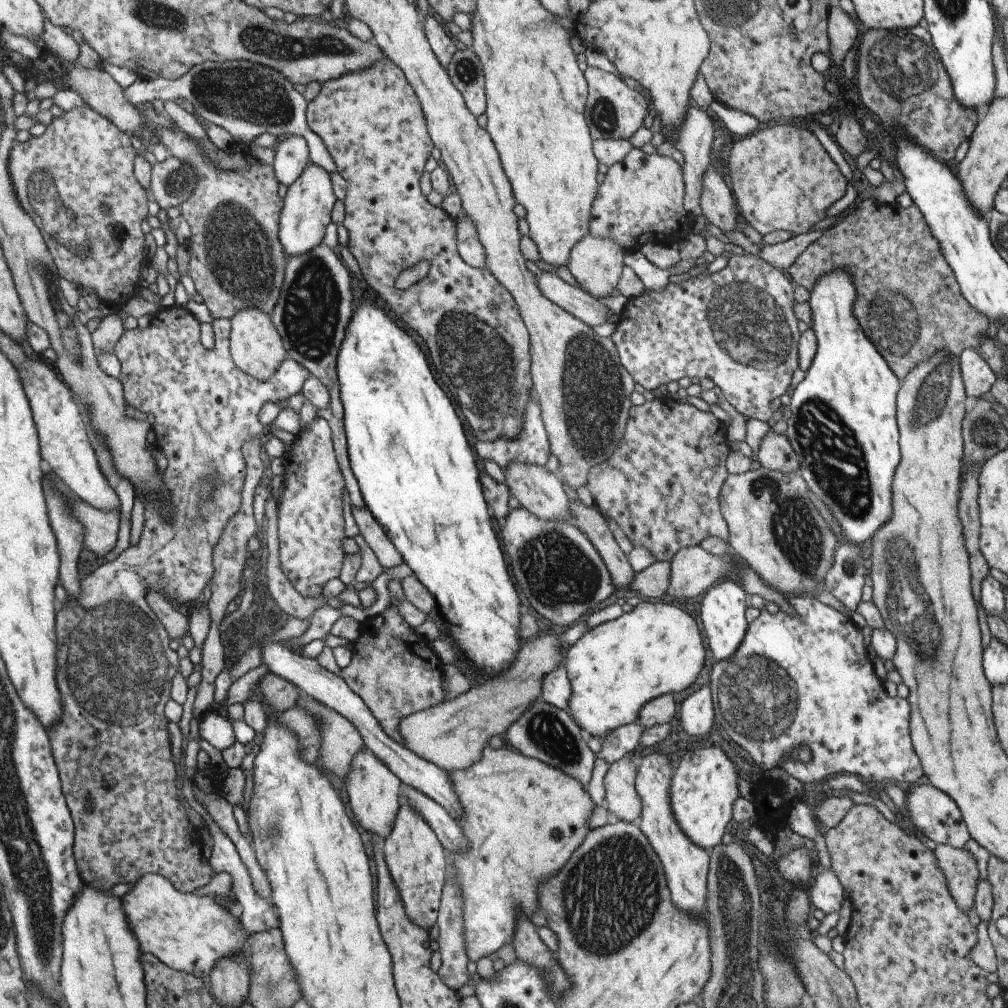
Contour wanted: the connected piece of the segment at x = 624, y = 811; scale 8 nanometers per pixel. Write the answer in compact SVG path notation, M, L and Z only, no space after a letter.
M627 755L610 765L603 779L608 811L628 823L639 822L641 816L641 799L635 788L637 766Z

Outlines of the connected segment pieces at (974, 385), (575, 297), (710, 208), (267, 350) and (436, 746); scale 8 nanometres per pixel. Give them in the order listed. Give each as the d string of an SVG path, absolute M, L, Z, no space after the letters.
M967 349L959 355L961 376L968 399L989 397L997 375L975 349Z
M542 271L535 282L543 296L590 327L607 322L609 308L576 286L570 286L555 272Z
M710 164L704 174L700 196L701 214L722 231L736 231L740 214L735 210L735 198L721 173Z
M256 308L241 309L230 318L230 323L229 350L236 367L262 381L271 378L287 354L271 316Z
M538 634L536 638L525 640L508 669L482 682L476 688L470 688L457 698L443 701L438 705L412 714L400 722L399 730L405 739L406 747L417 756L436 764L448 773L464 771L482 759L484 748L493 736L504 737L508 728L532 705L541 698L542 678L554 671L558 665L564 665L565 652L559 648L559 637L554 634Z

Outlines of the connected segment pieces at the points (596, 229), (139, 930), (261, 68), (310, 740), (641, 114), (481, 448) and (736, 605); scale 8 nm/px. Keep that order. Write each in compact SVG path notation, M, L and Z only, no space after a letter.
M632 148L623 162L614 164L599 185L592 206L589 234L616 240L626 251L636 251L646 242L670 244L693 232L693 217L683 208L683 169L669 156L648 155Z
M152 873L145 875L132 890L121 898L123 908L127 914L127 920L135 933L137 940L140 940L142 953L149 953L156 956L169 968L192 974L202 979L211 974L215 965L223 959L248 956L248 942L252 933L243 928L239 915L235 915L231 909L220 904L212 895L197 896L195 892L184 893L176 889L172 882L164 876Z
M246 60L224 63L207 61L193 67L180 79L138 77L124 93L127 100L136 107L142 106L146 101L152 103L154 99L165 102L185 98L200 116L210 123L224 126L234 141L241 145L248 145L263 133L274 134L279 139L288 135L300 136L306 140L313 164L324 168L328 173L337 172L334 160L322 140L308 127L305 115L309 103L296 91L294 84L274 68Z
M299 705L285 711L281 716L276 716L299 737L301 754L305 761L316 762L323 736L317 718L308 709Z
M587 68L583 73L588 95L585 103L584 117L593 141L603 139L631 139L643 128L648 116L648 104L638 90L632 90L630 83L616 74L604 72L600 68Z
M534 391L529 395L521 436L516 441L478 441L476 452L482 460L492 460L503 471L512 464L523 463L544 467L551 456L546 430L541 420L541 407Z
M728 578L720 580L706 592L706 596L700 604L700 622L704 626L708 648L716 661L730 659L739 650L749 626L745 618L746 610L746 592Z

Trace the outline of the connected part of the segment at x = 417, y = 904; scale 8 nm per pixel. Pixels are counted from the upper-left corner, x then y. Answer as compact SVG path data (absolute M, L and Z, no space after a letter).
M403 799L399 805L396 821L385 841L384 848L382 848L381 852L385 857L385 862L388 864L388 871L403 901L405 912L410 920L414 921L416 925L430 932L432 926L437 923L441 895L448 876L448 854L438 841L432 828L405 799Z

